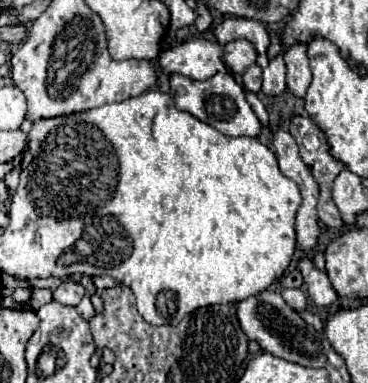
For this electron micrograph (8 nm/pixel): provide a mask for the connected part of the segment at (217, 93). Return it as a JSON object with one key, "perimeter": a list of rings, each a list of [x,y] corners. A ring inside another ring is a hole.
{"perimeter":[[[182,74],[170,76],[170,88],[172,98],[178,106],[178,110],[190,112],[198,120],[214,126],[216,130],[230,134],[230,136],[252,136],[258,138],[262,134],[262,124],[250,104],[244,98],[244,88],[234,80],[232,74],[216,74],[204,82],[196,82],[192,78],[186,78]]]}

